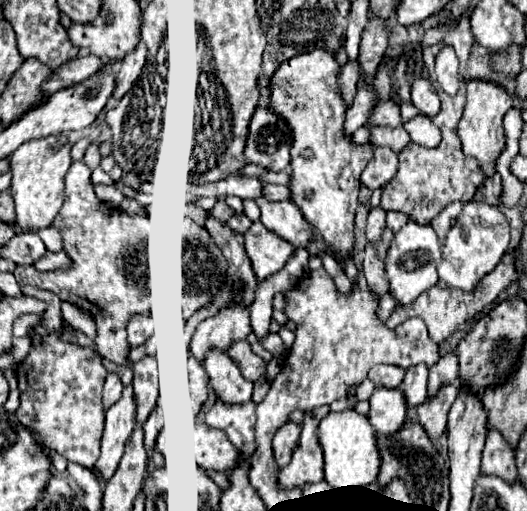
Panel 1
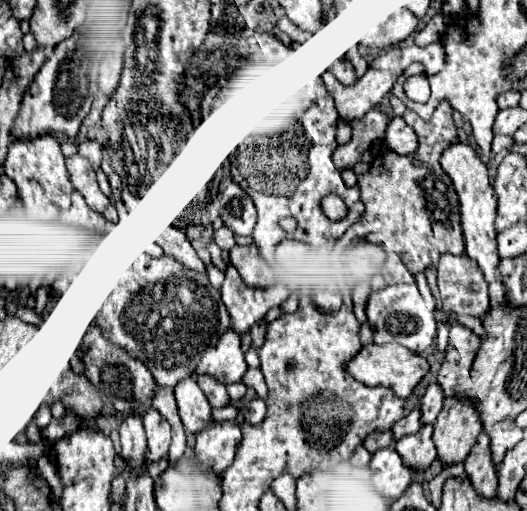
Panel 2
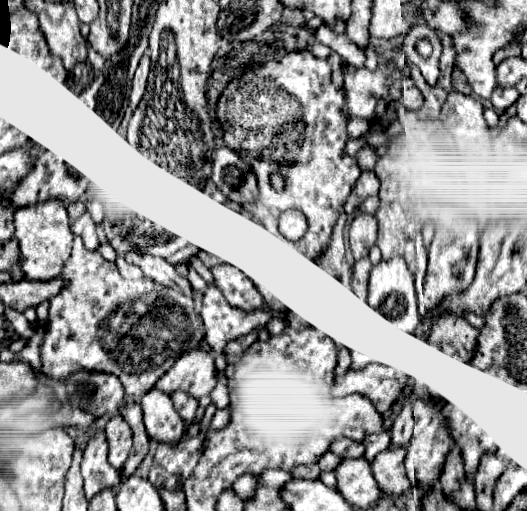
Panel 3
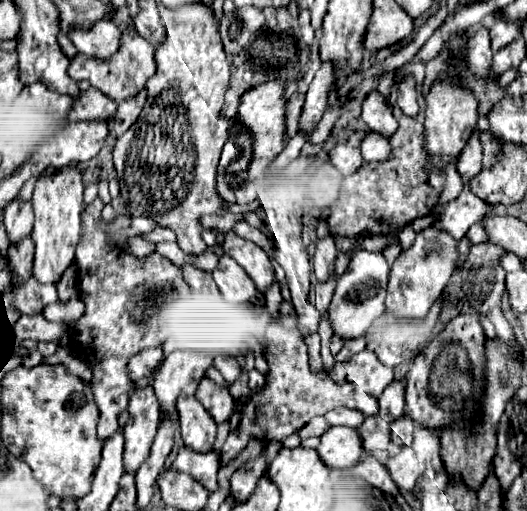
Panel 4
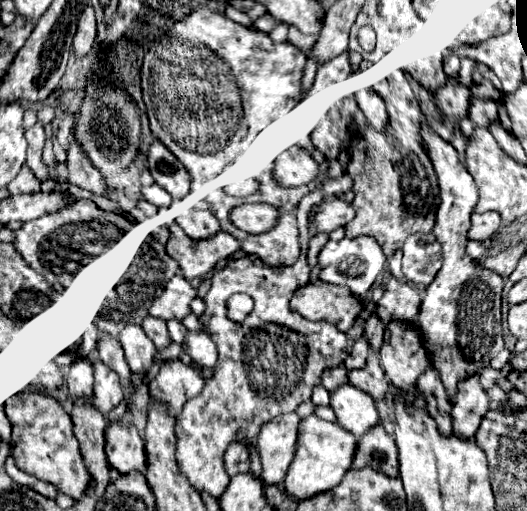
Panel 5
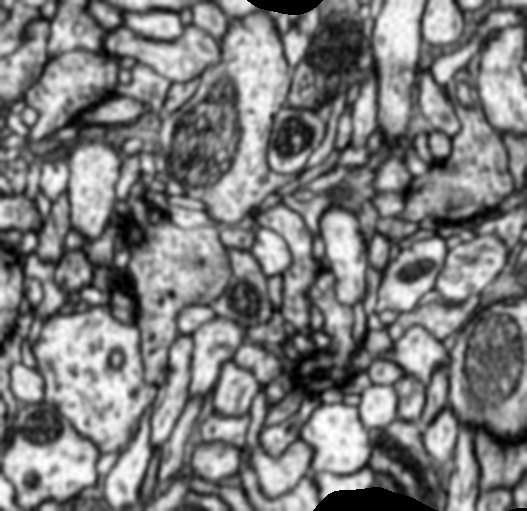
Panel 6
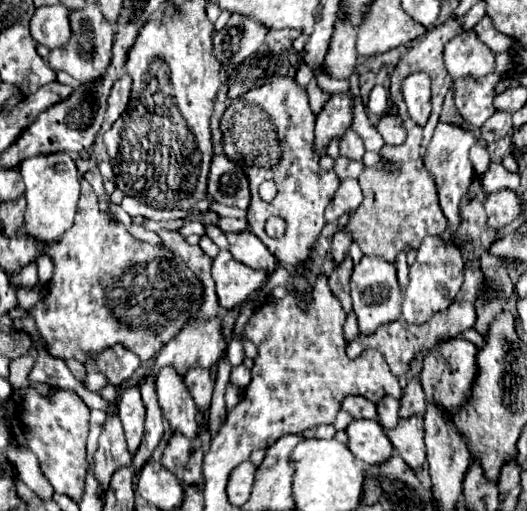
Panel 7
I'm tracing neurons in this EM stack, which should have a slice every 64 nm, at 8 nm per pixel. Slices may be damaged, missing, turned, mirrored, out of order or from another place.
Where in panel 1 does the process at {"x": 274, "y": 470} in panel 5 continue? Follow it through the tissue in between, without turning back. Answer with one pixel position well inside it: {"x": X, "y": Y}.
{"x": 308, "y": 464}

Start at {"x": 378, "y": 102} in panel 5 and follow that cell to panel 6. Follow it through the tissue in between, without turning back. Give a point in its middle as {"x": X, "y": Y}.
{"x": 434, "y": 102}

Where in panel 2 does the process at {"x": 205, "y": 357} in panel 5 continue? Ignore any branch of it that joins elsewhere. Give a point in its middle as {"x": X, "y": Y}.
{"x": 254, "y": 413}

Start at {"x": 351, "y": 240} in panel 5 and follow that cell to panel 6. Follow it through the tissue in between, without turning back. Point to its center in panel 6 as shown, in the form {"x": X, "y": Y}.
{"x": 410, "y": 279}

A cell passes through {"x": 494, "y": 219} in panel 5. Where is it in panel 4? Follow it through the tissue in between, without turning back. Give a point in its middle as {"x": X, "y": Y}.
{"x": 505, "y": 184}

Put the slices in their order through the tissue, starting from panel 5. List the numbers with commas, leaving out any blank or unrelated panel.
5, 2, 3, 7, 1, 4, 6

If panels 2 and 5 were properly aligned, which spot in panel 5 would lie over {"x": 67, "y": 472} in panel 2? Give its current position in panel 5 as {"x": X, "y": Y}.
{"x": 16, "y": 430}

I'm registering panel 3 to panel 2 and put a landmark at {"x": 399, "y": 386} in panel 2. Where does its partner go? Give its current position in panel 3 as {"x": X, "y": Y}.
{"x": 373, "y": 400}

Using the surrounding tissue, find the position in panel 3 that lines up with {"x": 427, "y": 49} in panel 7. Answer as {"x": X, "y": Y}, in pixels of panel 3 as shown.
{"x": 431, "y": 10}

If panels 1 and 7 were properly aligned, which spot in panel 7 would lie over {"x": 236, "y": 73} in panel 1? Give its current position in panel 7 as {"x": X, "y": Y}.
{"x": 197, "y": 116}

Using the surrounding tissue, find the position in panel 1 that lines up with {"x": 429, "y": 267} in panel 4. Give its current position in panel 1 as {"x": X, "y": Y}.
{"x": 477, "y": 246}

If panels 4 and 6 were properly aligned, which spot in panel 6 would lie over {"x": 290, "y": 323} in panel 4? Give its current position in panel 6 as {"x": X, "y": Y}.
{"x": 333, "y": 285}

